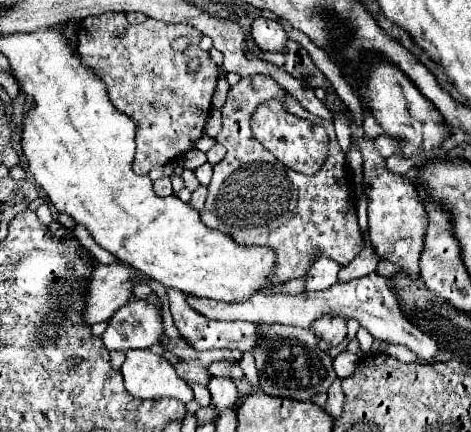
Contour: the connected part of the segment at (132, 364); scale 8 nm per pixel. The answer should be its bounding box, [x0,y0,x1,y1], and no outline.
[121,350,193,402]

